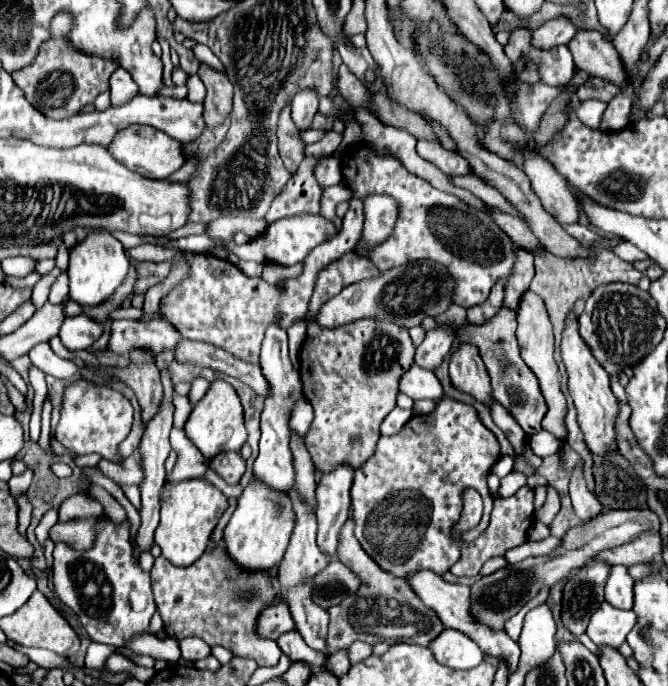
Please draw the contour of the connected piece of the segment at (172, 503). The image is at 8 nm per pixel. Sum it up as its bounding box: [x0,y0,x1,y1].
[156,478,228,566]

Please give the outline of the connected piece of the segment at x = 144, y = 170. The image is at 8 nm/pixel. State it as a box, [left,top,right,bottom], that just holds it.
[108,124,186,180]

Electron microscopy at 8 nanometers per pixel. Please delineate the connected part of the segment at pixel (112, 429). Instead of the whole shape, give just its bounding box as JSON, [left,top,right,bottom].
[56,378,132,462]

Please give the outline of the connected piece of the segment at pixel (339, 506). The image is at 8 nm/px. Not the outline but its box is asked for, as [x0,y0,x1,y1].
[316,466,354,558]

